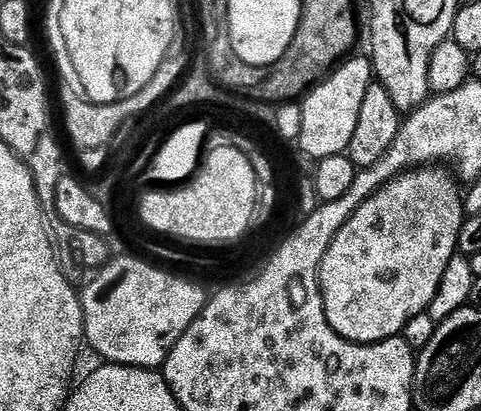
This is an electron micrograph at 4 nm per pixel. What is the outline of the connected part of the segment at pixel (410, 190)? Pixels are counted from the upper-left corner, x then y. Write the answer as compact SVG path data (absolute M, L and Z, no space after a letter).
M419 167L407 169L405 173L393 177L387 185L381 185L366 202L350 216L348 223L340 227L340 231L332 239L328 251L318 268L318 286L322 289L322 302L326 318L331 327L346 341L353 341L356 345L375 345L378 341L387 341L389 337L399 336L405 330L406 324L416 315L429 310L432 299L444 277L444 271L450 260L458 253L458 236L464 220L464 197L454 186L455 178L445 173L442 167Z

